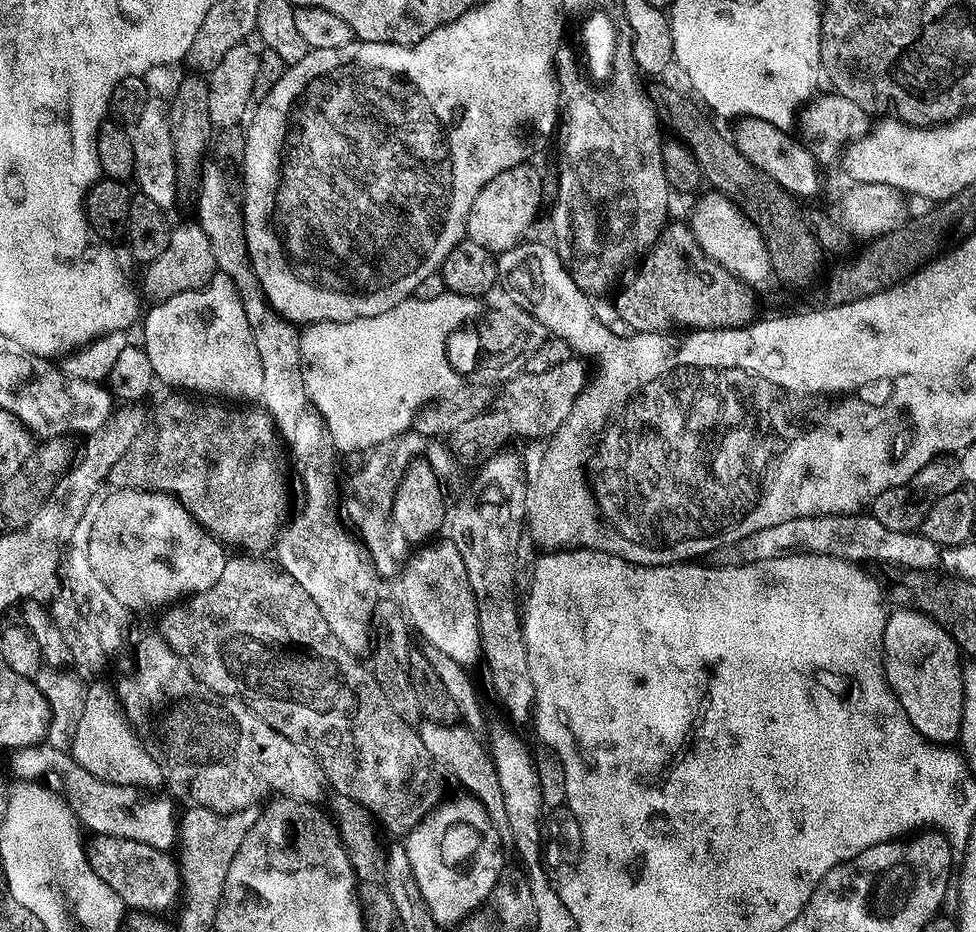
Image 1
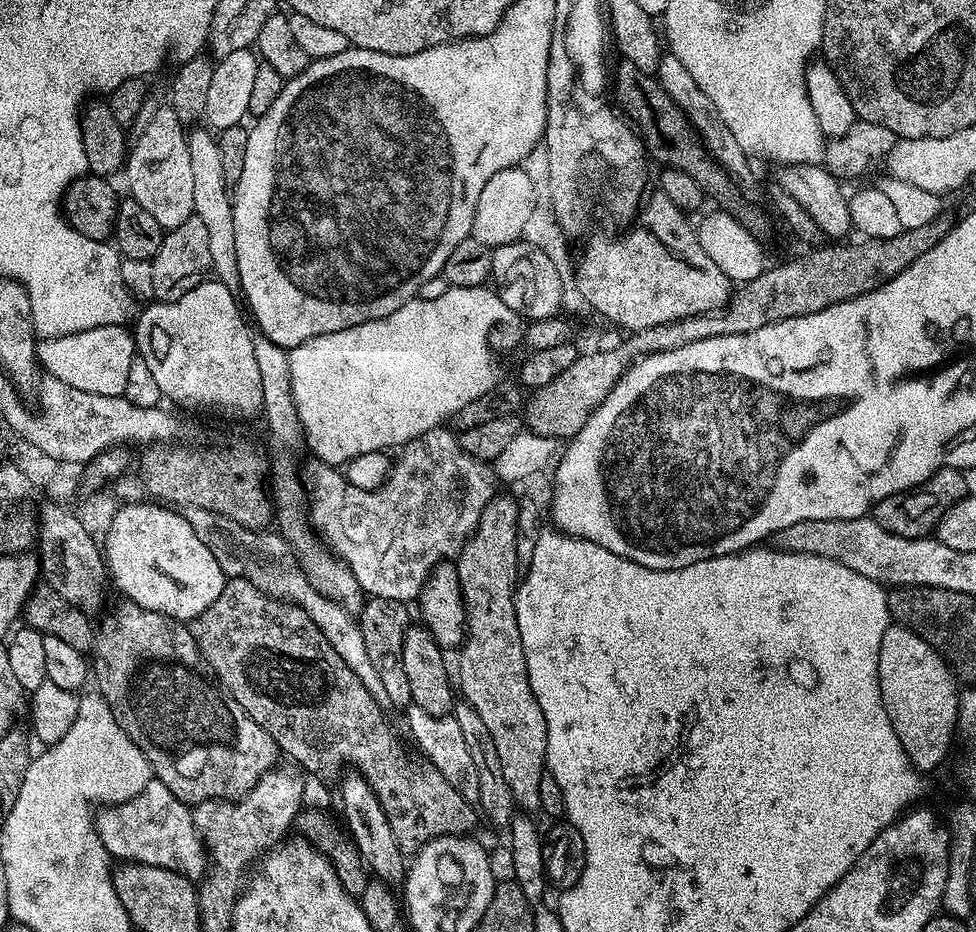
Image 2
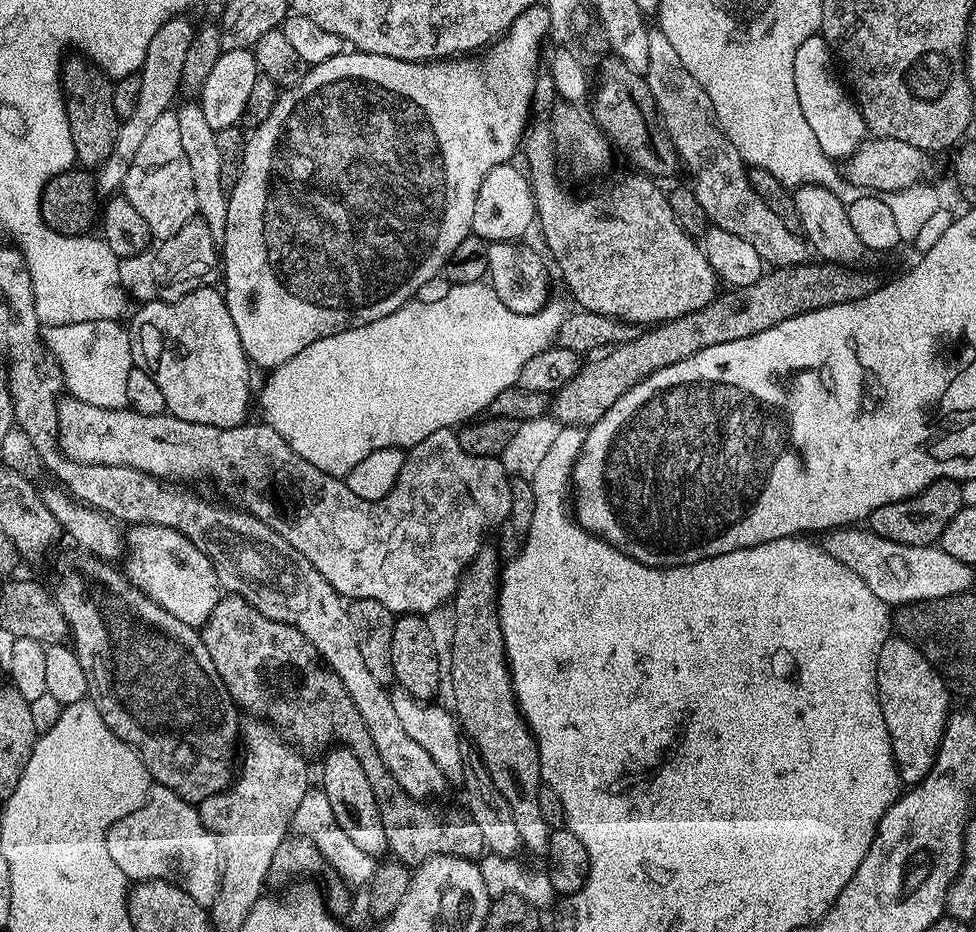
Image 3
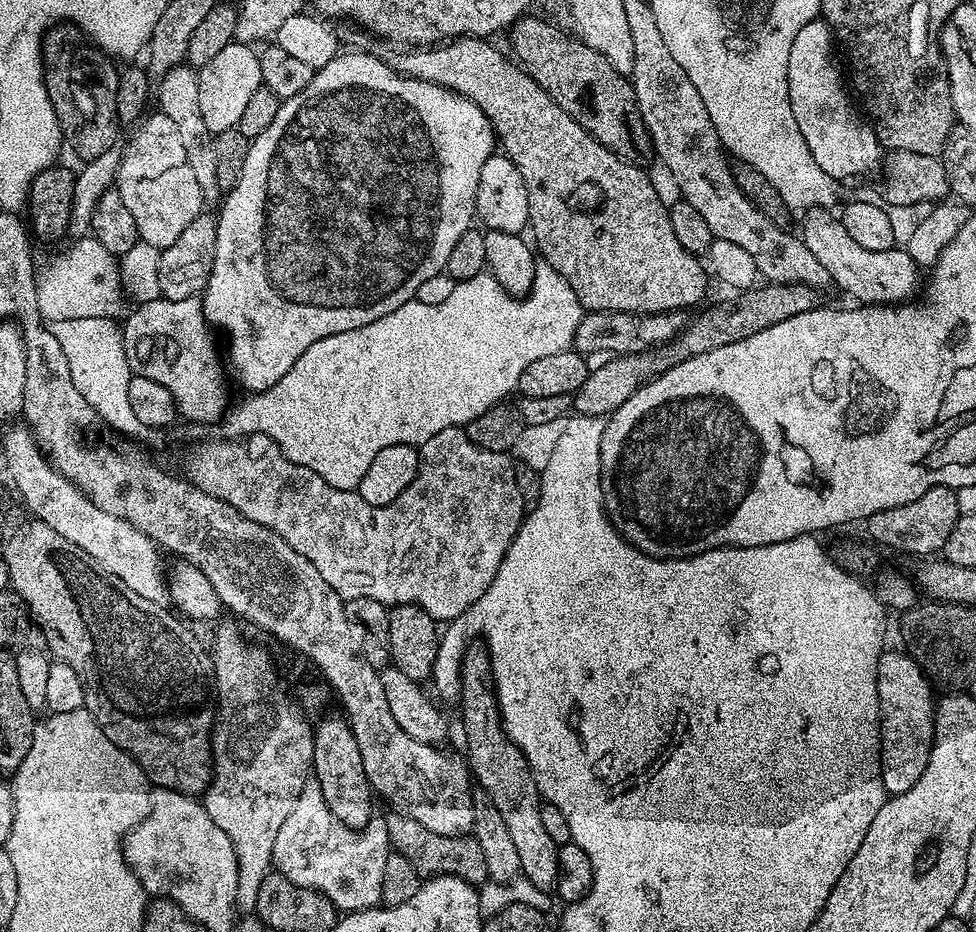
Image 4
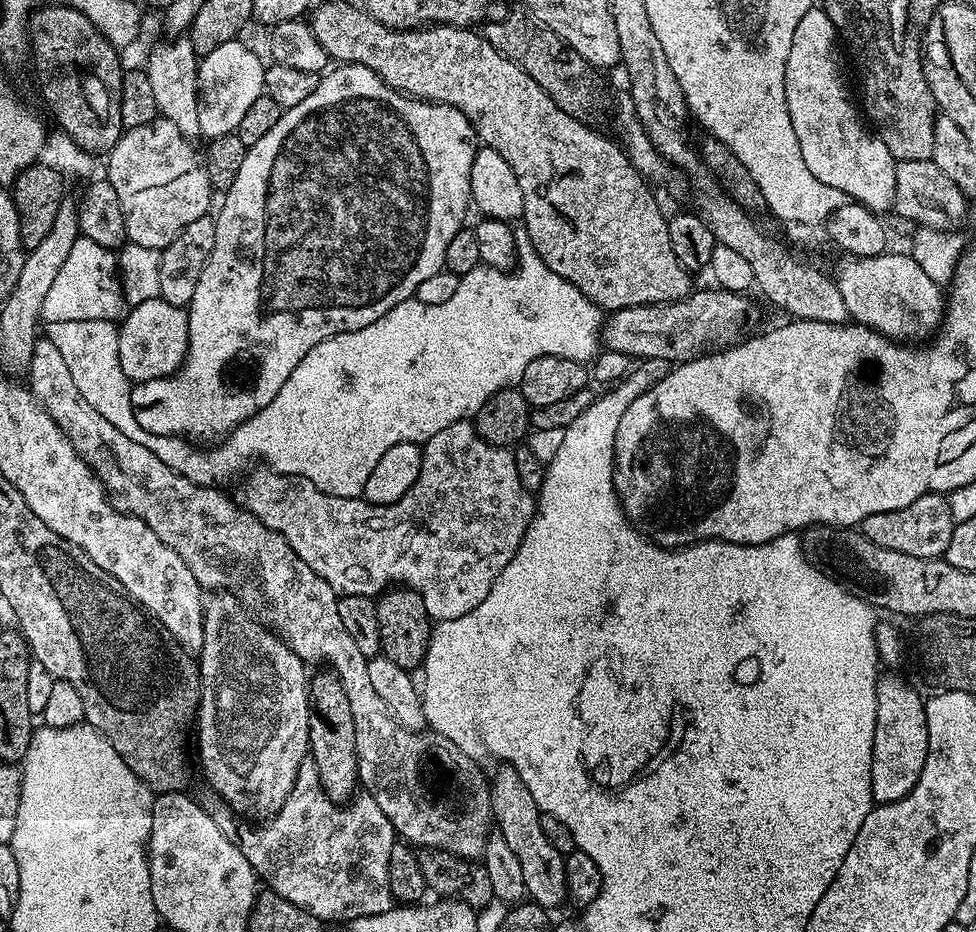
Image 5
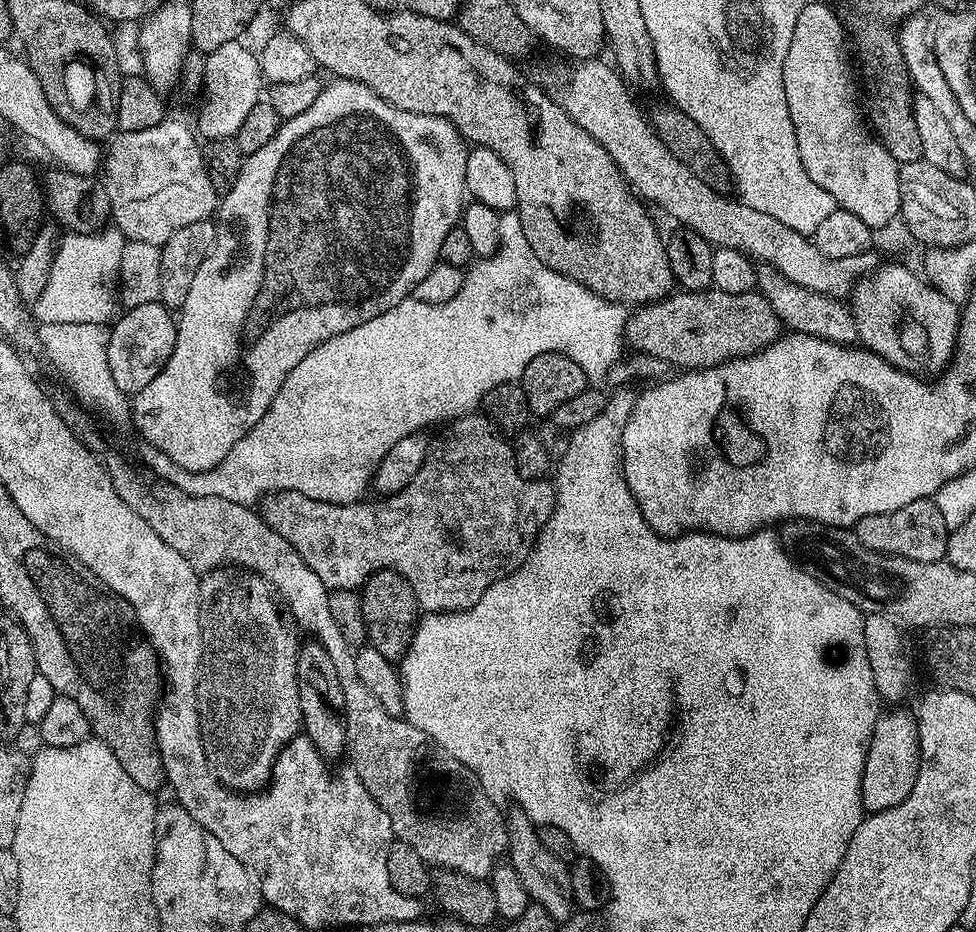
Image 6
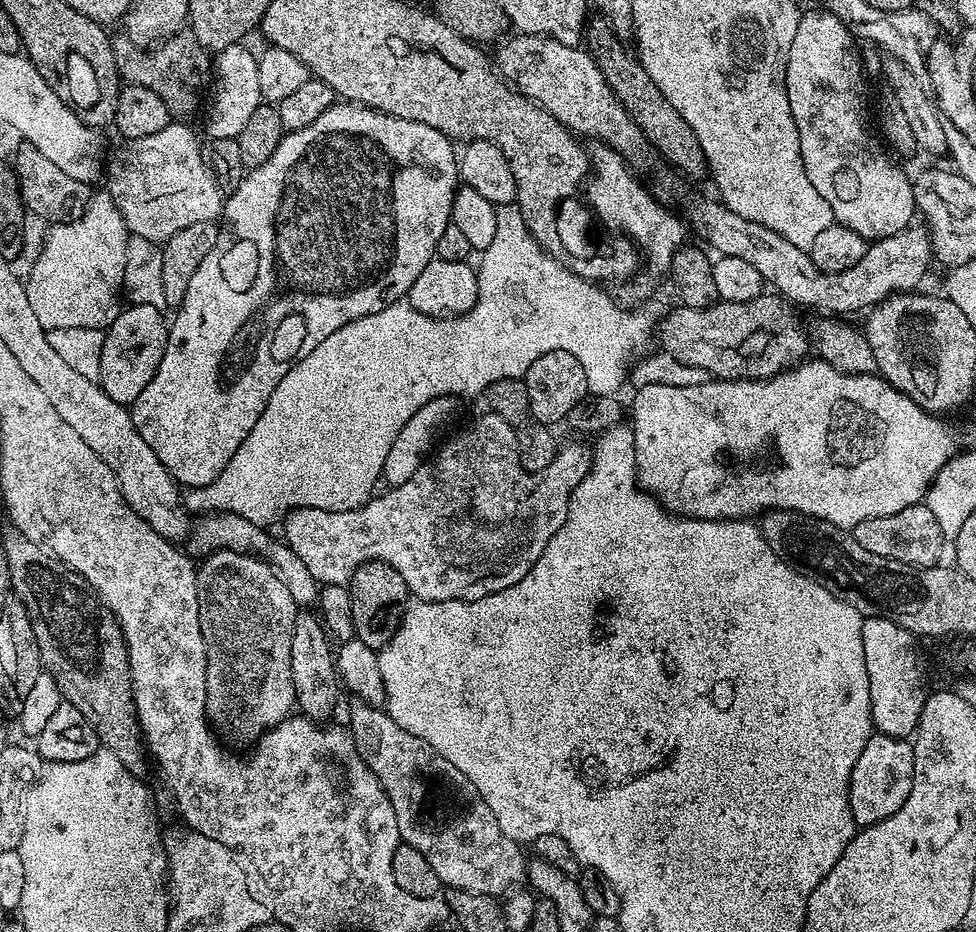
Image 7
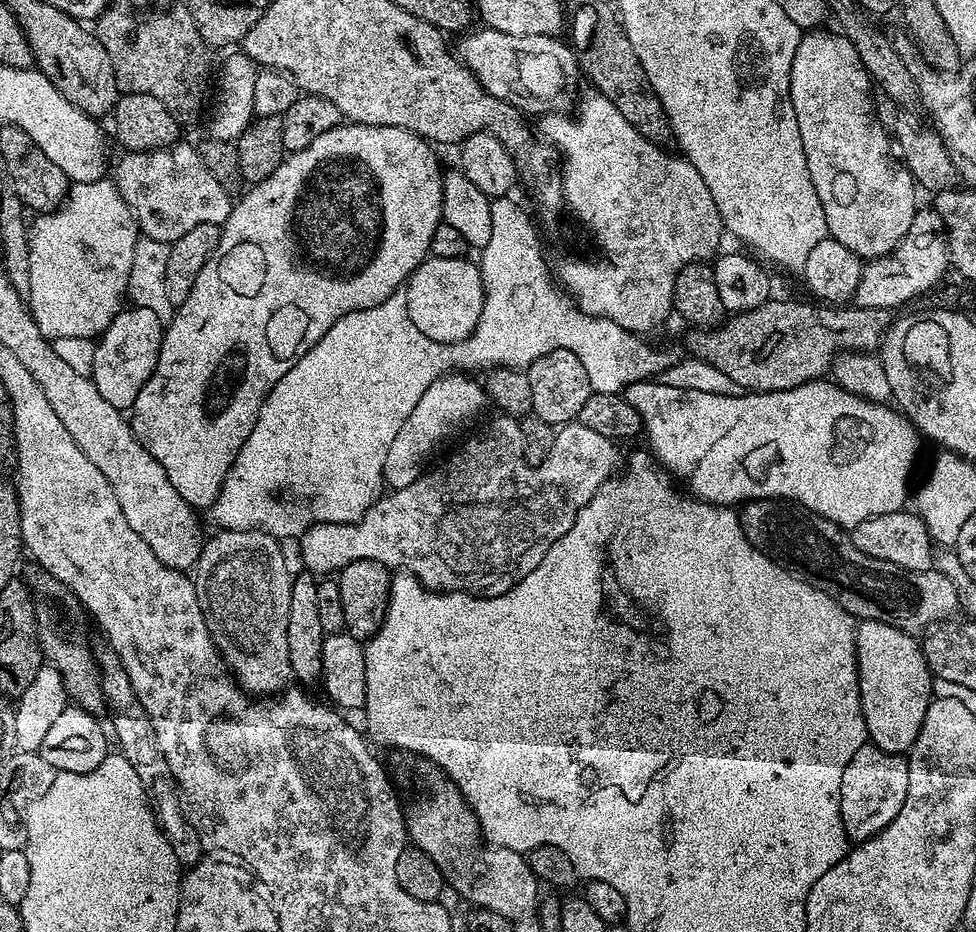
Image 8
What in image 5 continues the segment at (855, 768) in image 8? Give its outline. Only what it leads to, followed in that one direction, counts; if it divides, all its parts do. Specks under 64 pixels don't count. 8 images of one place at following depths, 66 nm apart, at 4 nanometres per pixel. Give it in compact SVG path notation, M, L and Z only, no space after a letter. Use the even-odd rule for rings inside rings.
M881 675L876 682L876 721L872 751L872 799L876 804L901 800L920 781L928 753L925 697L919 696L900 676Z

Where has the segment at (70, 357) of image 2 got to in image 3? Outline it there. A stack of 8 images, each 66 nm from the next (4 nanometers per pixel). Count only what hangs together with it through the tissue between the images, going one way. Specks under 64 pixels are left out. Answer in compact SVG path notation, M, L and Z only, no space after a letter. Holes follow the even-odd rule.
M49 324L42 335L60 364L64 387L71 399L103 408L123 408L129 403L128 375L134 371L132 348L88 348L88 340L64 340L64 324Z

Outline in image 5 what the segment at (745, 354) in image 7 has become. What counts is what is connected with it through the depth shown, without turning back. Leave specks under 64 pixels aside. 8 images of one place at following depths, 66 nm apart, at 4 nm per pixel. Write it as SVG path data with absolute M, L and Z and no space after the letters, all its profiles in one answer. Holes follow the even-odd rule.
M711 287L705 292L693 290L674 302L630 306L611 313L606 320L607 350L628 355L636 362L662 358L684 364L721 348L731 348L749 331L752 304L747 295Z

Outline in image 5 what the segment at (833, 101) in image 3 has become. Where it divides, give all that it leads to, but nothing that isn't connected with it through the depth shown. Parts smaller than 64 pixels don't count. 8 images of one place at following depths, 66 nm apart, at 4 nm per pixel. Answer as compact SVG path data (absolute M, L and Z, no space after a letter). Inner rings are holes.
M813 6L806 14L802 14L802 19L794 30L794 38L790 41L790 54L786 58L784 75L784 93L786 106L790 110L790 123L794 126L794 134L800 143L802 159L806 161L806 166L810 166L810 174L814 174L818 182L834 186L834 190L842 190L845 198L851 198L857 204L865 204L871 212L884 214L895 202L895 168L898 162L890 154L890 150L886 150L886 142L882 142L862 119L861 109L852 105L852 100L848 97L848 84L840 77L840 56L836 53L836 40L838 44L834 22L830 22L823 8Z

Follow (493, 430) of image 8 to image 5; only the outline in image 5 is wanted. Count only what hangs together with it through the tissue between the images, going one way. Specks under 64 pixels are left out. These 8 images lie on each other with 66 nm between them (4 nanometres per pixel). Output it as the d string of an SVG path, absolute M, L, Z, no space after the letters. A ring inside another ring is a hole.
M471 419L459 420L450 426L440 428L438 434L427 437L422 451L424 453L422 466L418 470L418 478L414 482L414 486L410 486L410 490L406 490L406 494L402 494L402 498L398 498L398 502L393 504L370 504L363 498L354 496L342 498L334 494L326 494L322 490L318 490L318 486L314 486L314 482L310 482L306 478L284 476L281 472L273 472L264 466L257 467L260 468L257 472L249 471L247 473L247 476L249 475L248 481L241 486L238 500L246 511L254 514L254 518L258 518L258 522L270 526L270 530L274 530L279 536L286 538L286 542L294 550L294 554L298 554L298 558L302 558L302 562L306 562L306 566L310 566L310 570L314 570L314 574L322 577L336 593L345 596L376 598L389 586L403 586L414 589L420 595L433 621L462 618L462 614L470 614L470 610L474 610L474 606L478 606L478 602L482 602L482 598L486 598L486 594L490 594L490 586L494 586L498 574L502 574L502 570L506 570L510 558L514 558L514 554L524 540L528 523L536 515L537 497L529 492L526 486L522 486L522 478L518 478L518 466L513 449L487 444L476 433L475 423Z

